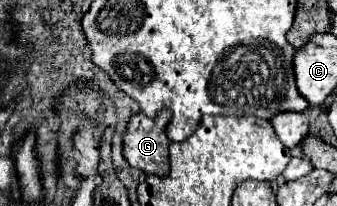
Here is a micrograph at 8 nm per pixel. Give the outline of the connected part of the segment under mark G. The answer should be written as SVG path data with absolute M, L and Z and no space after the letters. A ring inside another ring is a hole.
M160 111L154 119L144 113L132 115L124 135L124 157L130 167L158 177L168 175L168 147L172 143L166 135L166 121L170 117L162 117L164 113ZM156 121L162 125L156 125Z

